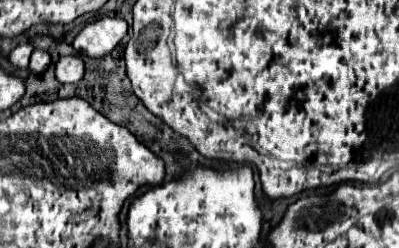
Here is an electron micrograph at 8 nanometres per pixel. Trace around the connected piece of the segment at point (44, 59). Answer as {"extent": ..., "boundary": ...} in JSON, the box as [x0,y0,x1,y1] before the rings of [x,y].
{"extent":[28,51,50,75],"boundary":[[[34,51],[32,57],[30,57],[30,65],[28,67],[30,67],[32,73],[40,75],[40,73],[44,73],[48,69],[48,65],[50,65],[50,55],[46,51]]]}

